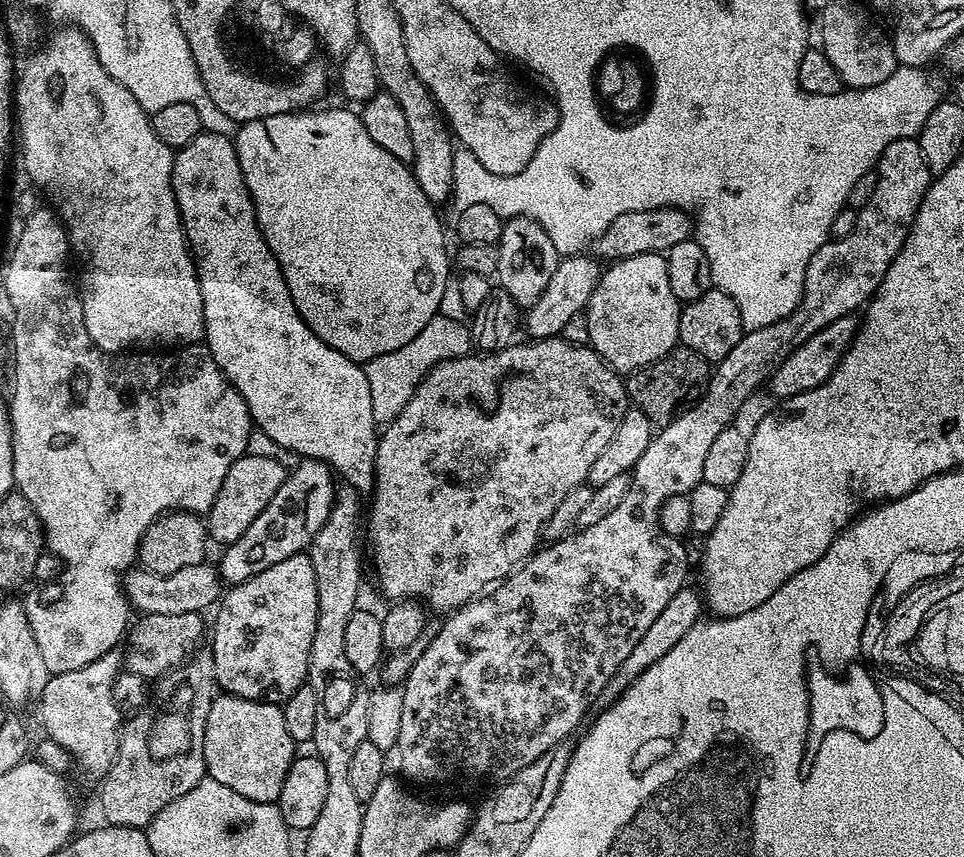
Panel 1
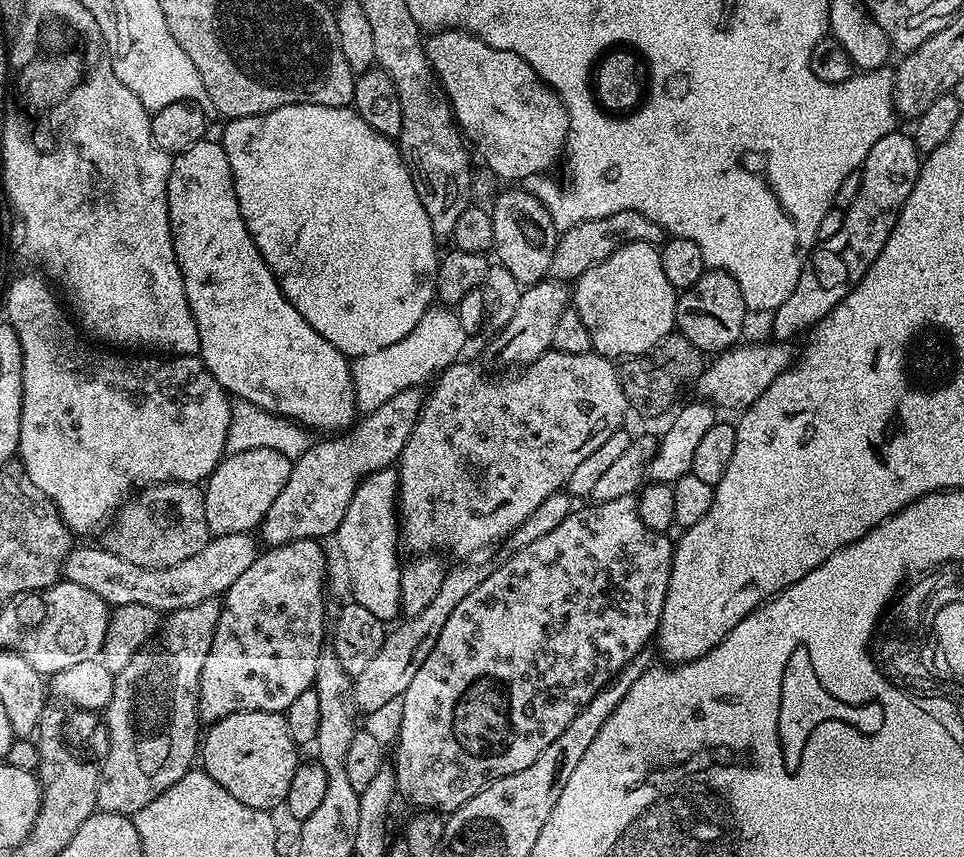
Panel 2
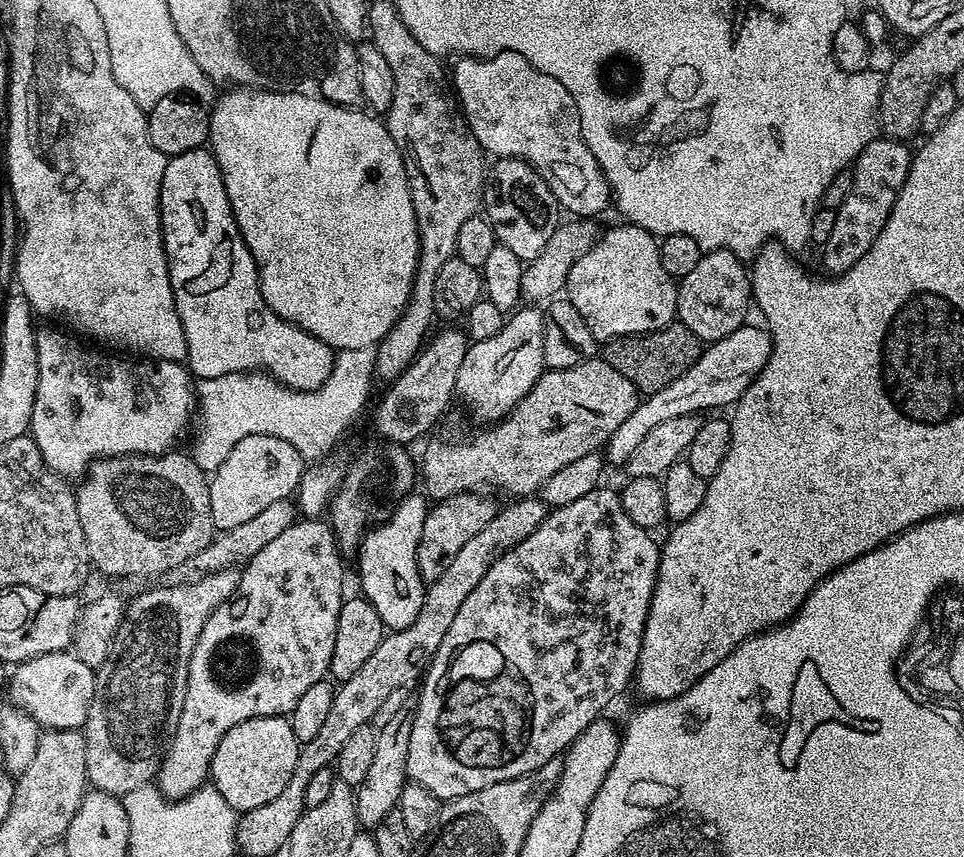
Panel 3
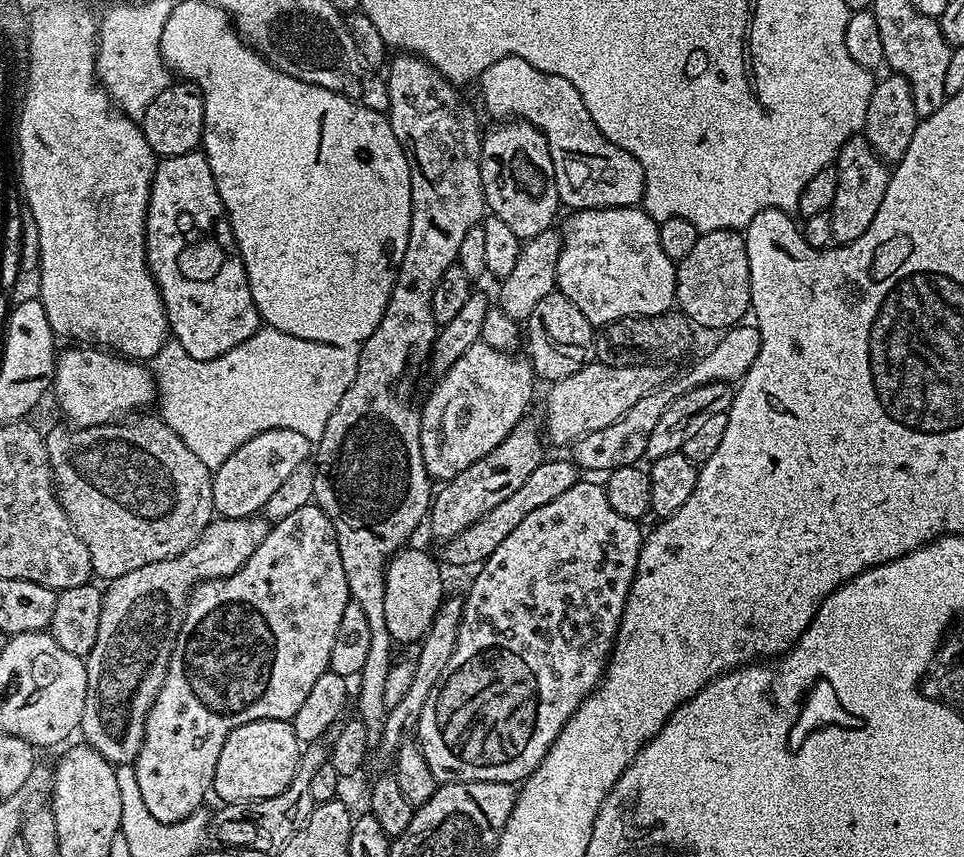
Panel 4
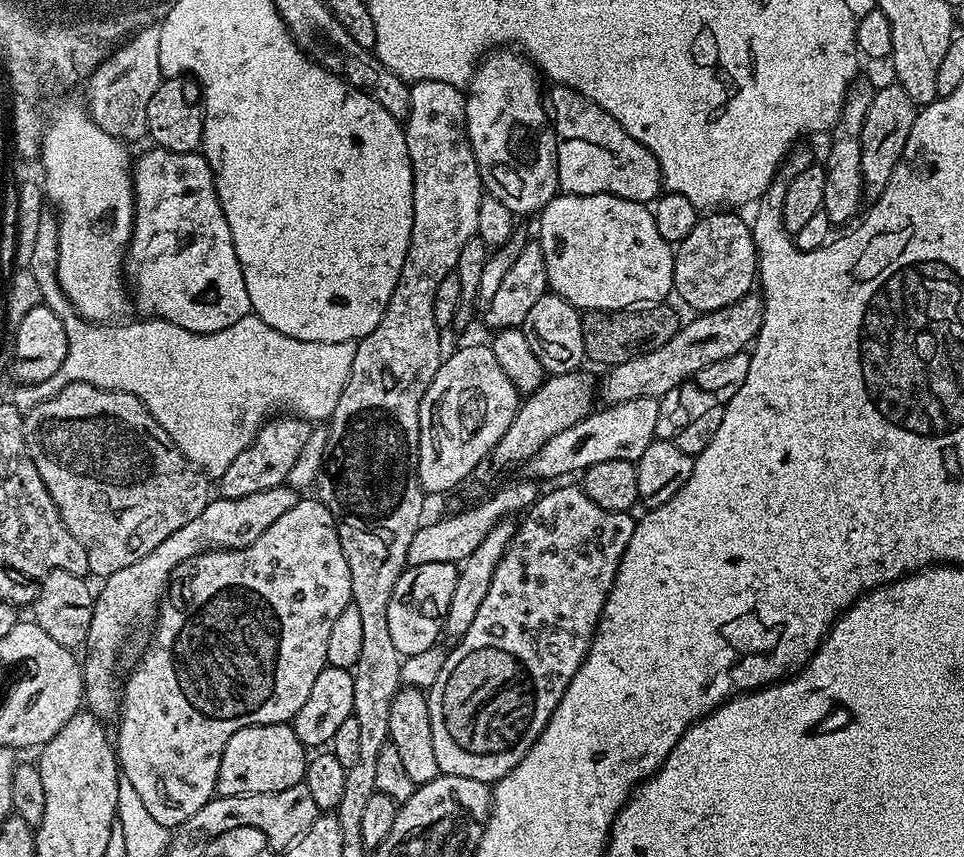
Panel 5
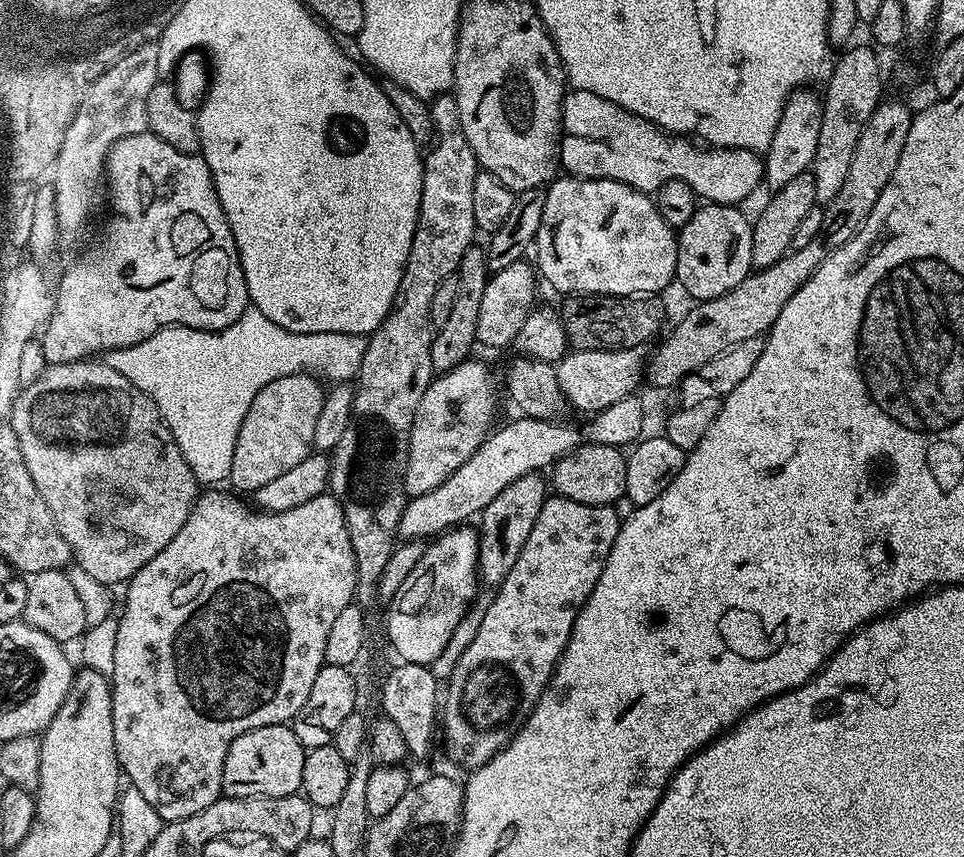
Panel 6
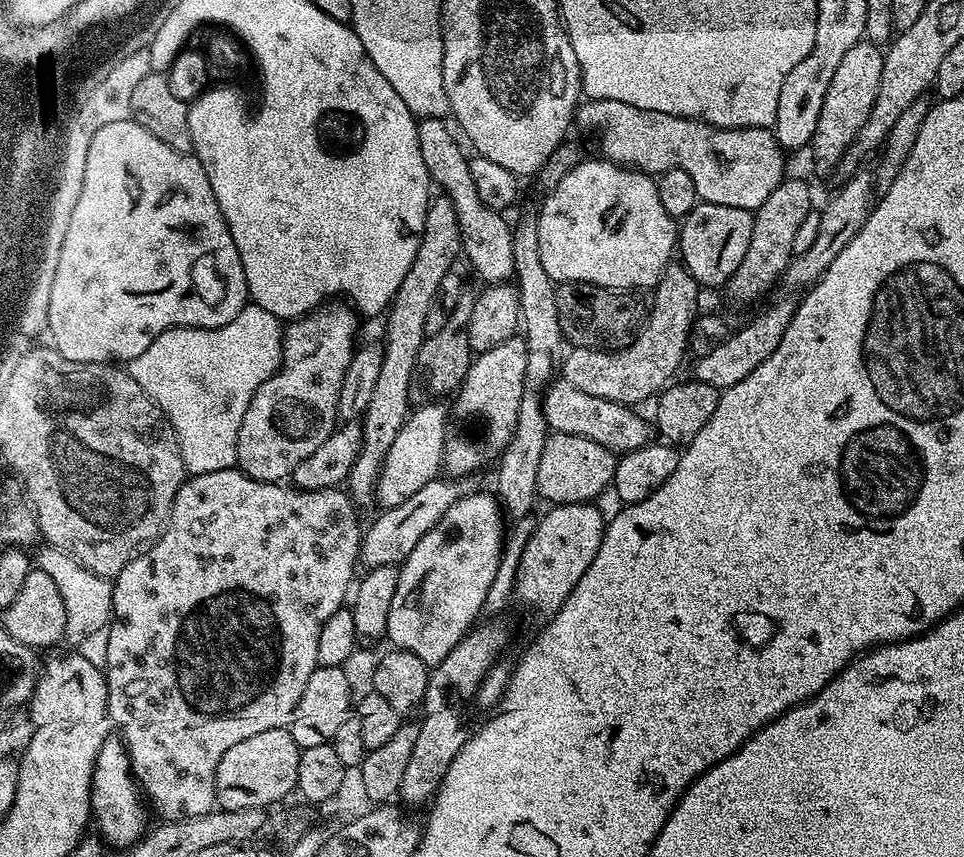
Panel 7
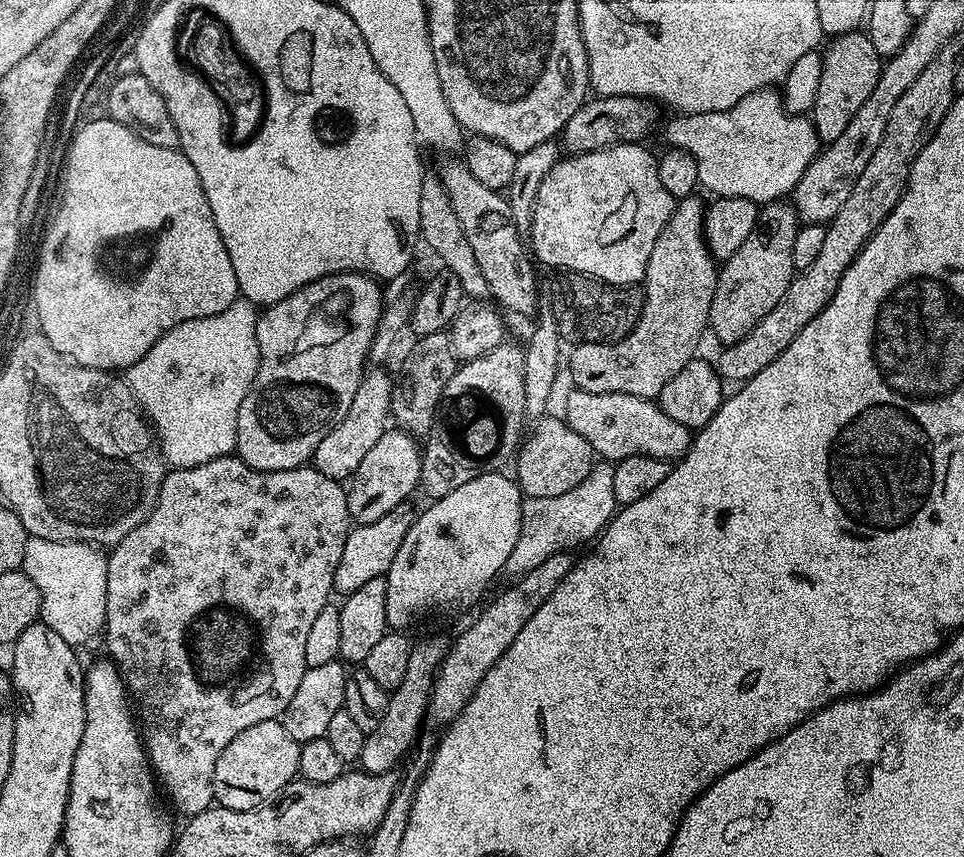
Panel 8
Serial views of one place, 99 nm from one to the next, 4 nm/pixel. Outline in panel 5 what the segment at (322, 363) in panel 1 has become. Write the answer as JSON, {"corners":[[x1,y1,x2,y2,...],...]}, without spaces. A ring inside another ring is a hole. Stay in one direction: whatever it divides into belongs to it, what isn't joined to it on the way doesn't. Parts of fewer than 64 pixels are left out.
{"corners":[[155,146,149,149,135,157,132,170,136,217,126,257,126,280,134,297,134,308,145,317,169,320,191,332,226,330,226,326,234,326,238,318,249,315,250,298,230,238,230,226,218,202,212,168,199,151,171,152],[454,564,409,566,398,578,394,594,390,594,386,619,394,646,398,646,401,657,422,654,422,650,437,647,439,640,436,639,441,639,444,631,444,615,448,612,450,600,454,598,457,571,457,565]]}

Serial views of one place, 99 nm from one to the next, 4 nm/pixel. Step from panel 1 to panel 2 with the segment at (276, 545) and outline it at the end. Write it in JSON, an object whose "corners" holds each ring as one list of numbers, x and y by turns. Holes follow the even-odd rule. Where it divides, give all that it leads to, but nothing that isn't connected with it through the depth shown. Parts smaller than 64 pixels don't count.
{"corners":[[407,388,390,398,390,402,384,402,378,406,378,410,367,413,345,434,335,438,317,439,292,465,290,478,286,478,286,486,282,486,282,494,274,498,274,506,266,510,266,518,260,523,258,536,268,546,294,542,295,540,318,540,323,541,324,536,331,537,338,530,340,524,346,521,346,510,356,493,356,487,361,480,371,472,379,468,392,468,399,461,402,450,414,430,414,426,420,417,420,410,424,407,425,397,420,388]]}

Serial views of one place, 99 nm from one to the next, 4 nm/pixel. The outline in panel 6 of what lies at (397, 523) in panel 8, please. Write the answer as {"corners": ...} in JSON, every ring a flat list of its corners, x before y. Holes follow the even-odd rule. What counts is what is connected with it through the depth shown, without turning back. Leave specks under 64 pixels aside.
{"corners":[[523,415,517,419,513,424,504,424,501,428,499,425,495,430,489,432,488,437,478,446,478,450,474,450,474,454,470,454,470,458,466,458,466,462,462,462,462,466,458,470,454,470,454,474,450,478,446,478,446,482,442,482,442,486,434,486,434,490,421,496,413,496,405,503,399,530,399,535,404,540,427,541,429,538,435,538,447,532,450,528,471,521,468,520,471,516,472,519,479,517,484,508,490,506,490,502,494,502,494,498,498,498,498,494,502,494,502,490,506,490,506,486,510,486,510,482,518,482,518,478,523,476,540,474,551,469,563,456,570,455,582,443,579,430,572,424,535,420]]}

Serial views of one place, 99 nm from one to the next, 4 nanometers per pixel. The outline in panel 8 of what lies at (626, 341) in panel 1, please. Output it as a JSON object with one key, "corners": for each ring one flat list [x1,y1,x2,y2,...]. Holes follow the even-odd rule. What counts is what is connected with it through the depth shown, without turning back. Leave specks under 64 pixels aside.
{"corners":[[640,142,616,144,593,152,568,154,546,174,534,202,530,233,531,255,541,265,544,263,551,270,581,272,603,284,636,286,643,281,650,250,654,250,654,242,658,242,658,234,662,234,674,207,674,198,666,194,658,179,657,157,643,146]]}

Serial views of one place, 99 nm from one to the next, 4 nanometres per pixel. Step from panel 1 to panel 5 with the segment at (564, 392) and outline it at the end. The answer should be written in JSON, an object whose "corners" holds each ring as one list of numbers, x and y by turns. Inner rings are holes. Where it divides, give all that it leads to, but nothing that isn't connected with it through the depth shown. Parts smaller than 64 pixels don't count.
{"corners":[[749,294,730,306,702,312,691,318,693,320,689,324,688,321,681,323,680,329,674,338,670,338,670,342,666,342,666,346,658,346,658,350,650,350,621,364,611,365,607,369,608,377,599,385,599,399,611,406,630,402,630,398,664,398,667,392,675,393,685,380,695,378,702,366,710,366,710,362,719,362,722,358,745,351,766,322,766,304,759,295]]}

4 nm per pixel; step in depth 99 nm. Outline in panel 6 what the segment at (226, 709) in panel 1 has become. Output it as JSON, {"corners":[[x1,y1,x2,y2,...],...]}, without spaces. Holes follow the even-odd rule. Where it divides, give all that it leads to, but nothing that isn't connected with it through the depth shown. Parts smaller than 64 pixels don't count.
{"corners":[[288,724,262,726,234,738,222,770,223,795,234,798,282,798,297,795,302,782,305,751]]}

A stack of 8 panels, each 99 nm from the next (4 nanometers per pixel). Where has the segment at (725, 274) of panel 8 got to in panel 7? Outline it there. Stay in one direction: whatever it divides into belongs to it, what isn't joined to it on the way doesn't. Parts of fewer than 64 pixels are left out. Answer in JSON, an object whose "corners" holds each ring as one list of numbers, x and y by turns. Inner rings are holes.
{"corners":[[790,176,771,192,770,197,766,198,762,206,755,209,749,249,746,250,741,265,726,285,727,291,730,290,732,301,748,304,762,297,775,282,777,284,793,257,795,231,813,208,812,192,809,186,802,179]]}

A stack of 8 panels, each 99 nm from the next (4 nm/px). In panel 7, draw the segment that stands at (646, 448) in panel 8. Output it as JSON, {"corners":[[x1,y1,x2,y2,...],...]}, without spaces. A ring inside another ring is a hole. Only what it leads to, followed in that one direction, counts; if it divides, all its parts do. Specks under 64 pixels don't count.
{"corners":[[562,378,552,381,545,389,543,397,543,412,546,414,547,424,551,431,590,438,590,442,598,442,598,446,606,446,606,450,610,450,613,454,633,452,649,443,649,421,647,424,636,413,639,411,635,407,594,398,586,394,586,390,578,390,576,386]]}

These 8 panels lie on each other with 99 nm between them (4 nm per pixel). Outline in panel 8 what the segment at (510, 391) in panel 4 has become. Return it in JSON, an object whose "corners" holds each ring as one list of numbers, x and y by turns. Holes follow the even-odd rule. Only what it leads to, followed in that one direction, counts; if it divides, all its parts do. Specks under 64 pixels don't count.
{"corners":[[386,430,378,442,362,458,362,466,350,477,347,485,348,515,357,525,369,524,382,514,390,514,394,506,405,503,420,484,420,461,422,448,417,437,403,430]]}

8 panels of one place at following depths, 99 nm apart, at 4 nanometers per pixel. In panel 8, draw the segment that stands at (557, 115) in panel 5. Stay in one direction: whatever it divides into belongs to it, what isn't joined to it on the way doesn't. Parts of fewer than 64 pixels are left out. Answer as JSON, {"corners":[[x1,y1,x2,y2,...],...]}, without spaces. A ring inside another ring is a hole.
{"corners":[[762,88,751,92,742,102,725,112,690,112,675,117,664,128,665,145,686,150,698,165,699,187,713,192,713,197,750,198,758,206,787,197,795,188,810,162,821,151,822,142,816,136,816,127,804,114,793,114,784,109,779,91]]}

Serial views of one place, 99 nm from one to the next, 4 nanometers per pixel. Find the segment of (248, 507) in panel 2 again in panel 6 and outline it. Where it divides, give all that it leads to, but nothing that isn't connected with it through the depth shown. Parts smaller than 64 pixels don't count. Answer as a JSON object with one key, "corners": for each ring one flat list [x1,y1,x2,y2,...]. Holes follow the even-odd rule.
{"corners":[[306,372,278,378,278,382,270,382,270,386,262,386,262,390,258,390,258,398,250,402,242,430,238,430,234,462,230,462,227,483,233,484,237,493,255,494,259,488,266,486,266,482,286,474,286,470,313,455,314,426,322,411,325,393,325,385]]}

